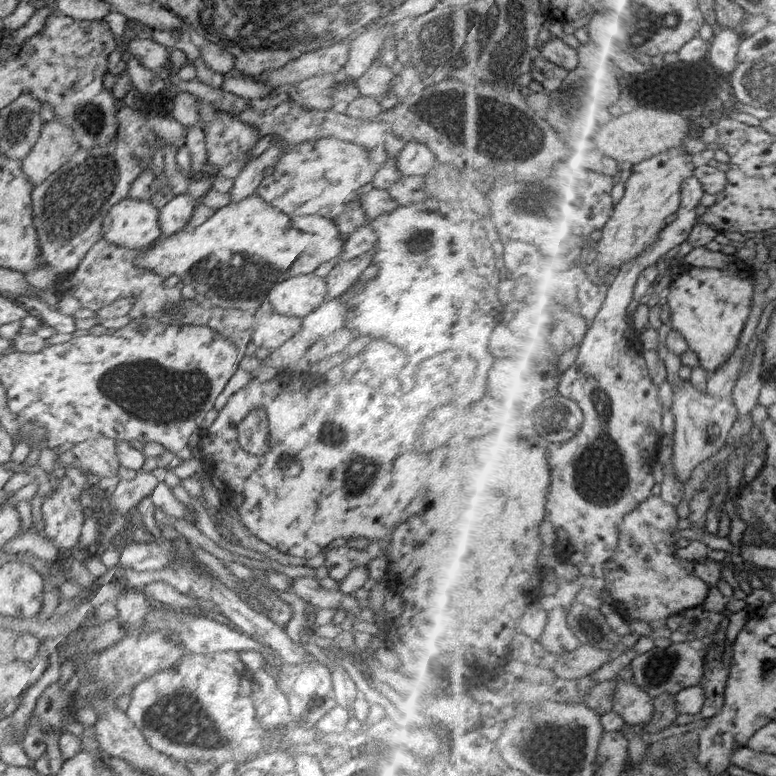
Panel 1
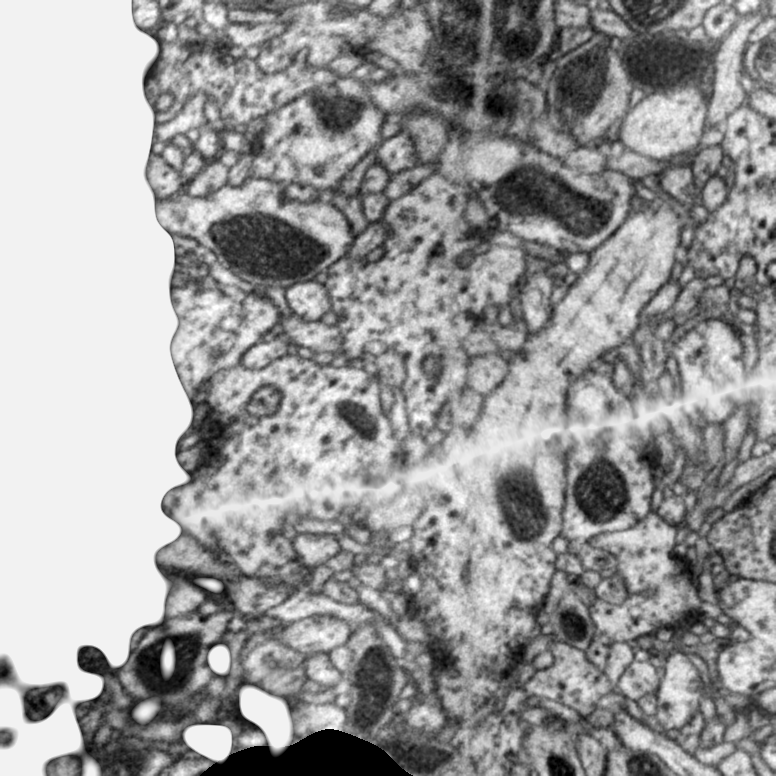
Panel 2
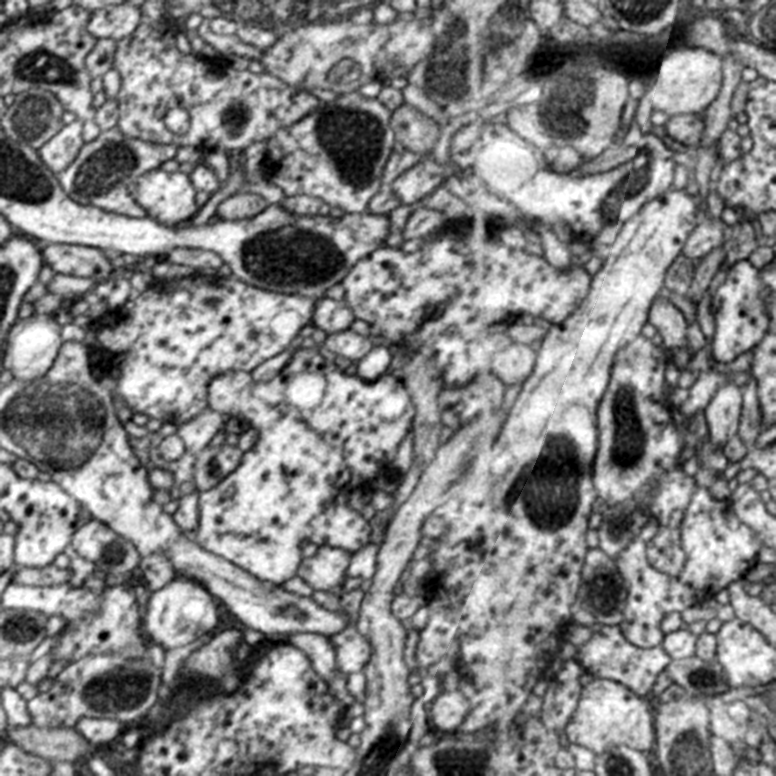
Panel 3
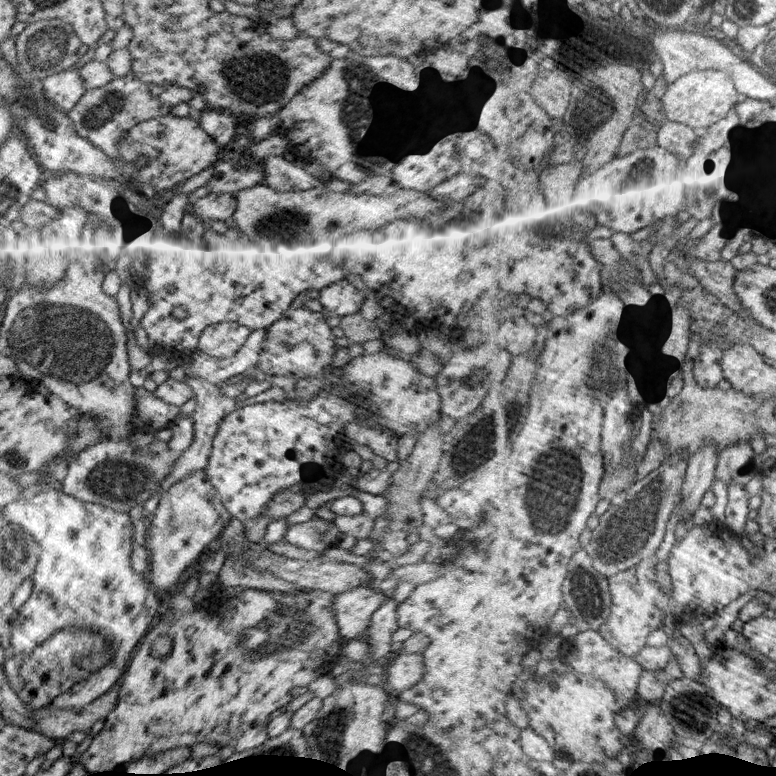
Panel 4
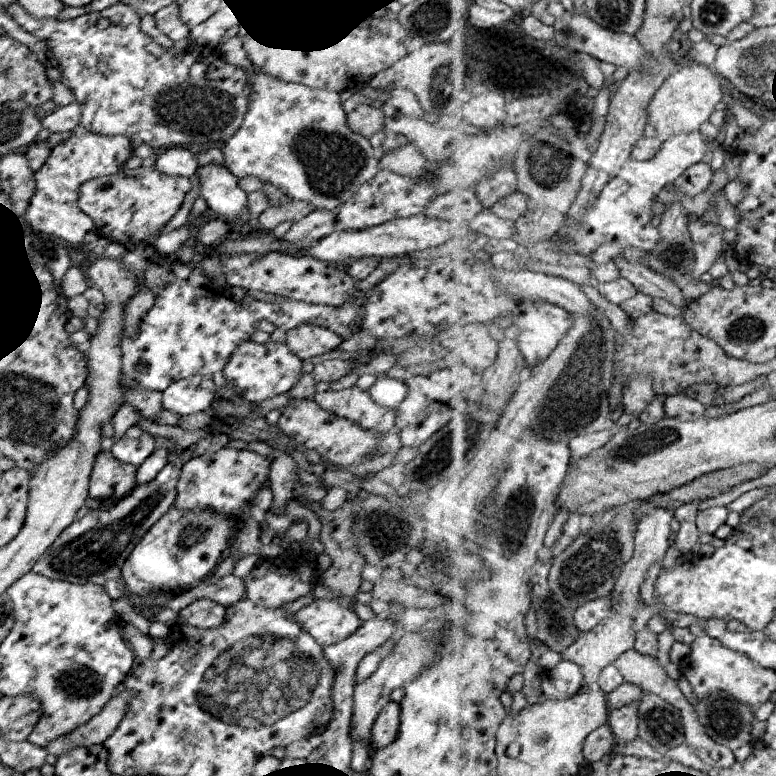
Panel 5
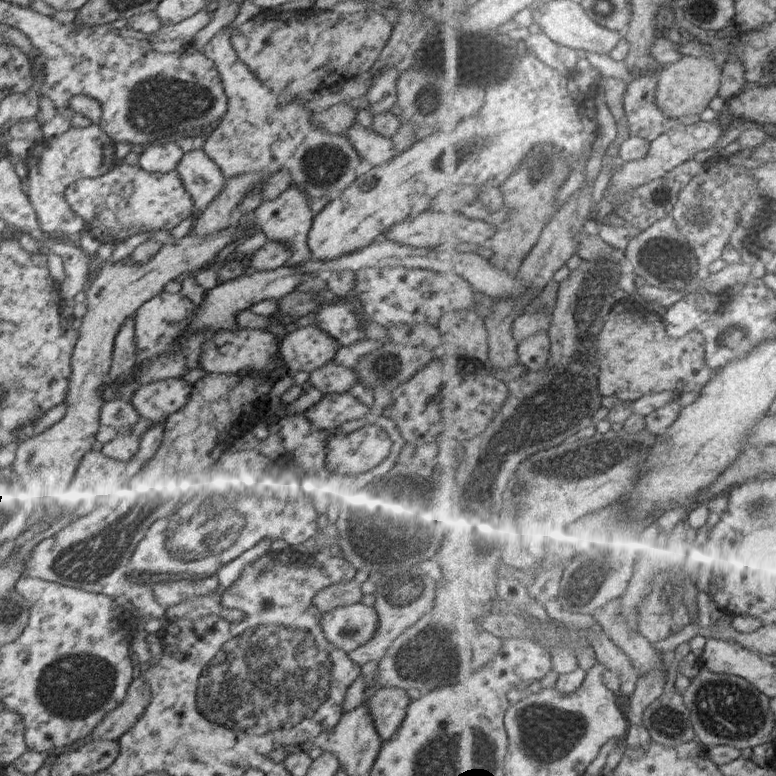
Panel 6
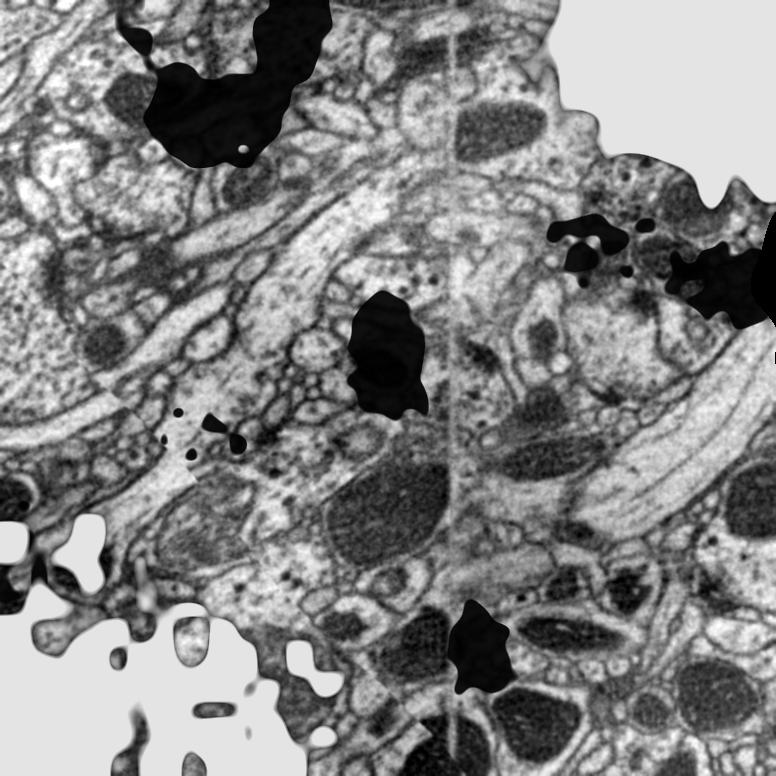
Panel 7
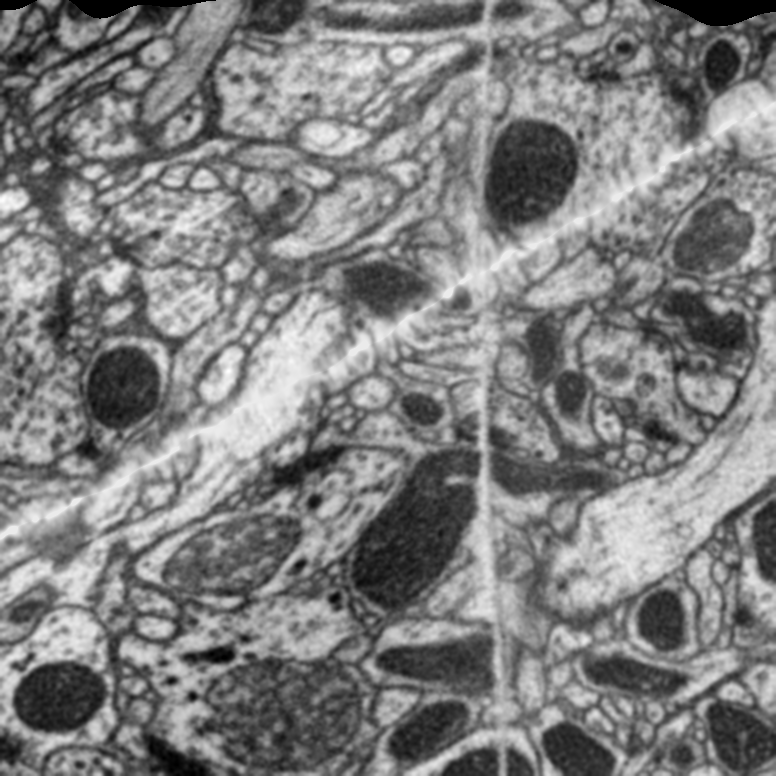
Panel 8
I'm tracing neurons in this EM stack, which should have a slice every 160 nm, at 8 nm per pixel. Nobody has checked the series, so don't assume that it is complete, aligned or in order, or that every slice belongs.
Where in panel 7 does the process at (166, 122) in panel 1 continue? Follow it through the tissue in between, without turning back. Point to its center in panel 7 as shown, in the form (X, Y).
(55, 164)

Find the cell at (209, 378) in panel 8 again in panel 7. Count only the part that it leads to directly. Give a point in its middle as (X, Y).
(211, 339)

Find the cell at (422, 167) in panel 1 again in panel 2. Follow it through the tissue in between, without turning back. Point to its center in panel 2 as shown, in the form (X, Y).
(396, 154)

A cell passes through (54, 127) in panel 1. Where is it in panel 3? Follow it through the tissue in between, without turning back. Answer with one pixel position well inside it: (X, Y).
(62, 149)

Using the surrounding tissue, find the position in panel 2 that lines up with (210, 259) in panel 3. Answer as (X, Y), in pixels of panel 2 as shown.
(188, 241)

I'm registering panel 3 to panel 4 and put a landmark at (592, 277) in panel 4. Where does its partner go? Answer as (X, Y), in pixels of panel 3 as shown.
(586, 294)

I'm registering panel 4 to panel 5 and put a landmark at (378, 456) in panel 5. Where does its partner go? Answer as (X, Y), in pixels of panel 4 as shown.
(421, 431)

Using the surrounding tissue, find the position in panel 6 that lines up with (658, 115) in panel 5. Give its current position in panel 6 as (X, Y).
(650, 114)

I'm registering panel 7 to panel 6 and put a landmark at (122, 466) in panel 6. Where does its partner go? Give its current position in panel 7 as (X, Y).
(137, 472)

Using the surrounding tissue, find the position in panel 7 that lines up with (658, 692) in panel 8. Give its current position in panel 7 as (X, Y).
(626, 652)

